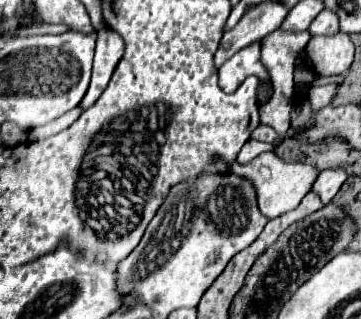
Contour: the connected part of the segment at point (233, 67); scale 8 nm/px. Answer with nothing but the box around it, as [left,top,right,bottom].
[218,41,272,104]

